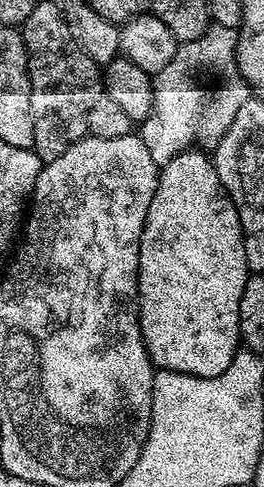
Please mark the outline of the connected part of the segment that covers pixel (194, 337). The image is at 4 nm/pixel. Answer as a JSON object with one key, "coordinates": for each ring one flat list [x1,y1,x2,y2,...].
{"coordinates":[[187,151,176,155,167,165,161,166,156,183,156,195,152,195,152,203,148,203,148,215,144,219,144,231,140,235,140,259,138,260,138,322,144,339,144,347,150,356,155,370,167,369,180,371,197,377,215,377,232,363,232,359,240,351,238,335,238,316,240,315,240,295,244,291,244,283,248,276,246,256,244,255,244,239,240,215,220,183,220,175,216,175,216,167,209,156,202,151]]}

